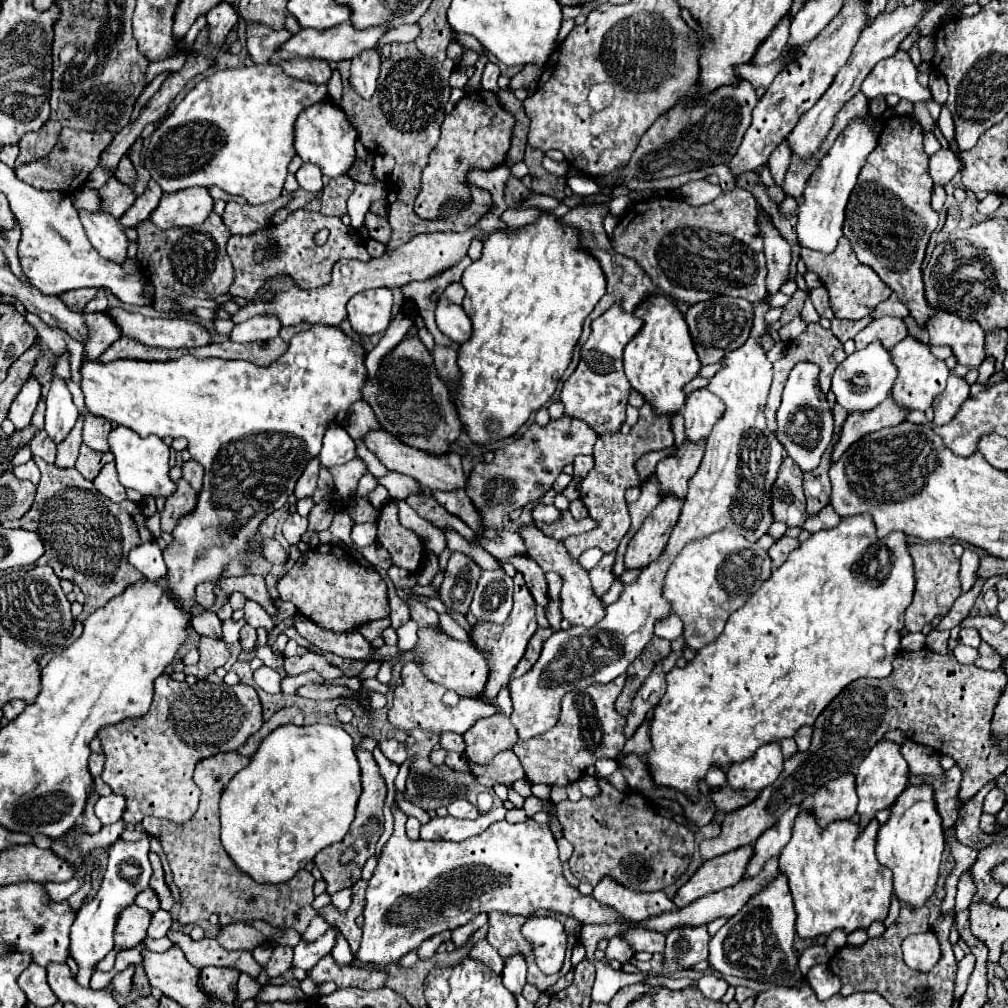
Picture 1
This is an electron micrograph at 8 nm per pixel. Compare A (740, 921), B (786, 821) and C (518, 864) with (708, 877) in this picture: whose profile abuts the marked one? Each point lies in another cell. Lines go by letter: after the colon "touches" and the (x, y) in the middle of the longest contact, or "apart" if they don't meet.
A: apart
B: touches (748, 861)
C: touches (710, 893)

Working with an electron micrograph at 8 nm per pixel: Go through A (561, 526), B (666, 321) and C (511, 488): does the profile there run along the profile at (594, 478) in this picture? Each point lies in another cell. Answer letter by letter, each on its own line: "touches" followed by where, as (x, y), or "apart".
A: touches (586, 531)
B: touches (654, 410)
C: touches (594, 444)

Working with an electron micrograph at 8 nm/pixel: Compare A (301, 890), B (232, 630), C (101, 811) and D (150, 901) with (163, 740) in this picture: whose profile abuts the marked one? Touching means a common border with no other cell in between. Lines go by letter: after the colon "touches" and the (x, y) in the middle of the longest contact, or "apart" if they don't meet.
A: touches (198, 788)
B: apart
C: touches (125, 801)
D: apart

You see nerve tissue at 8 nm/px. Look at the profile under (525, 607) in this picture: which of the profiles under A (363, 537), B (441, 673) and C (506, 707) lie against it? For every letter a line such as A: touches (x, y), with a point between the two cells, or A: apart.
A: apart
B: touches (487, 665)
C: touches (499, 691)

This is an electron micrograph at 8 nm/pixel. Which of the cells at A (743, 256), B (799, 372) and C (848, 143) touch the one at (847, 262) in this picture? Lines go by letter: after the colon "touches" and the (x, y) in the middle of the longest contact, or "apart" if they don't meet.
A: apart
B: apart
C: touches (821, 250)

